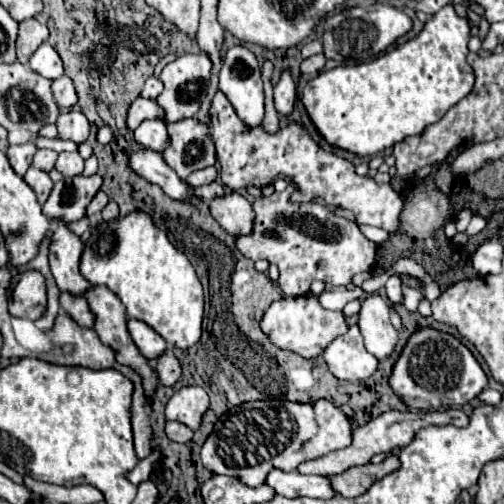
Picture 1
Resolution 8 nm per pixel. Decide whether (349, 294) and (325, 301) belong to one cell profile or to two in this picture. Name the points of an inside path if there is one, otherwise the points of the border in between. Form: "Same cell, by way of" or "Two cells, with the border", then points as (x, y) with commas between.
Same cell, by way of (337, 297)

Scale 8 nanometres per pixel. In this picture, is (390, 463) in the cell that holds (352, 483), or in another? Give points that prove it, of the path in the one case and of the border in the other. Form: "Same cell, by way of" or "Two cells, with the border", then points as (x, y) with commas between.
Same cell, by way of (369, 470)

